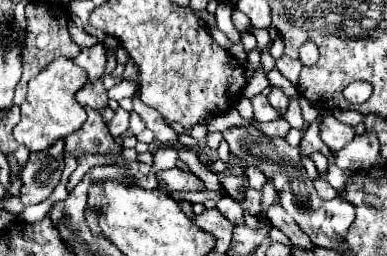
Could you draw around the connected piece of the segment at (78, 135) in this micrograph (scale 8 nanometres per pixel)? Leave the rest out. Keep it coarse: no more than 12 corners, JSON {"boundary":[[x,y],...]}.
{"boundary":[[84,107],[86,123],[70,133],[66,151],[74,155],[110,153],[120,147],[100,113]]}

